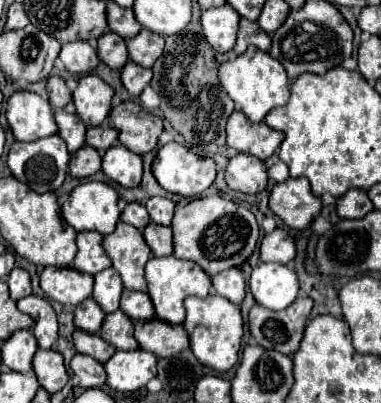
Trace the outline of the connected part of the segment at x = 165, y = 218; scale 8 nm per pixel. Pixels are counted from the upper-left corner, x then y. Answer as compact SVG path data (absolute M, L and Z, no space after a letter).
M151 197L145 203L145 207L147 207L153 223L171 225L171 219L175 215L175 203L171 199L167 199L167 197Z

